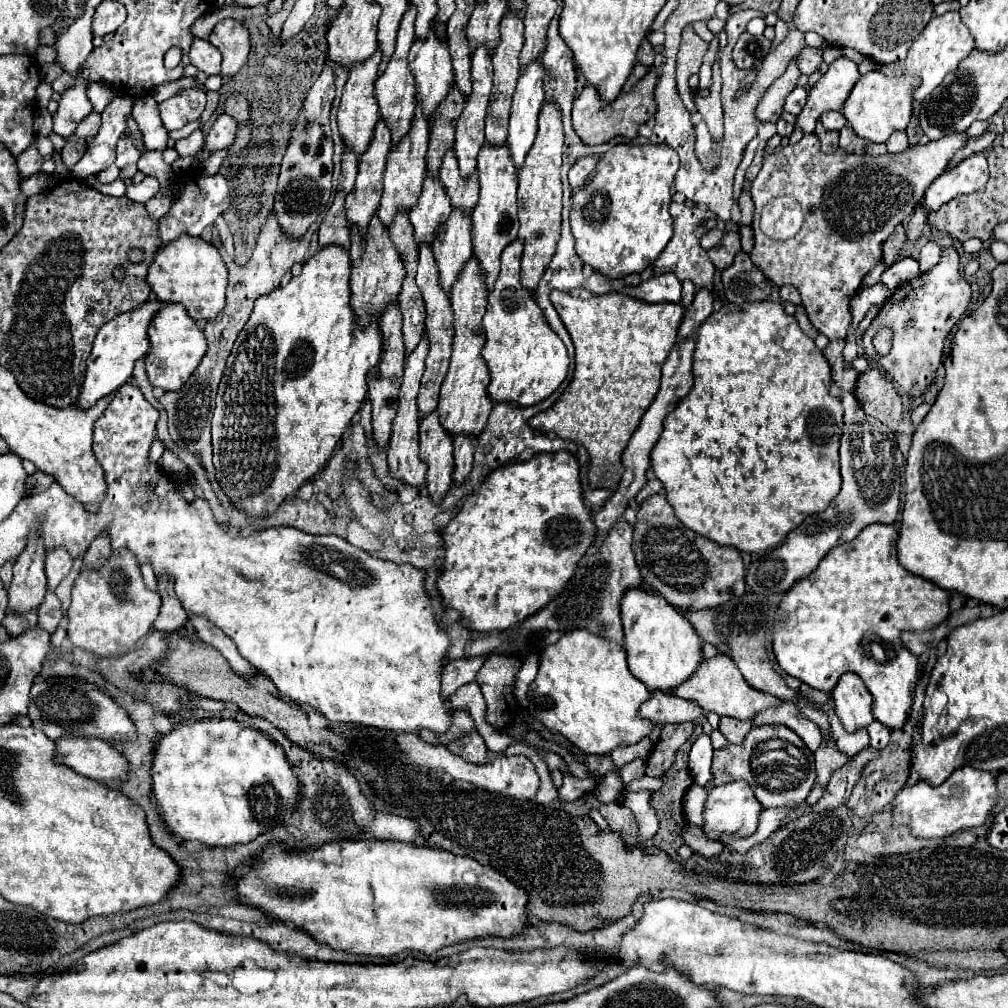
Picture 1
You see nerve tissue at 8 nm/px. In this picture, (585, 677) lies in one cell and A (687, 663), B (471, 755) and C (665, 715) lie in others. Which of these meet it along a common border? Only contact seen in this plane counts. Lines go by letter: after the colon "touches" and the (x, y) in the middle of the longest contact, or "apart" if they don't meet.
A: touches (632, 673)
B: apart
C: touches (639, 712)

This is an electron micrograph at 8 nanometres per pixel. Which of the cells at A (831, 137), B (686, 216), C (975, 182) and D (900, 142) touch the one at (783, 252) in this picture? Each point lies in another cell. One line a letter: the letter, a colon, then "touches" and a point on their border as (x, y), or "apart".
A: touches (820, 147)
B: apart
C: touches (929, 186)
D: touches (898, 152)

